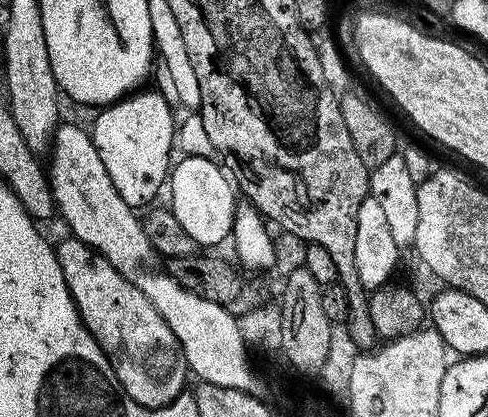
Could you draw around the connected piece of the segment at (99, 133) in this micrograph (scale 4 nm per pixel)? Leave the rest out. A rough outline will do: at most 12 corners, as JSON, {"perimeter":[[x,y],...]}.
{"perimeter":[[156,90],[103,107],[92,127],[132,206],[163,191],[175,109]]}

